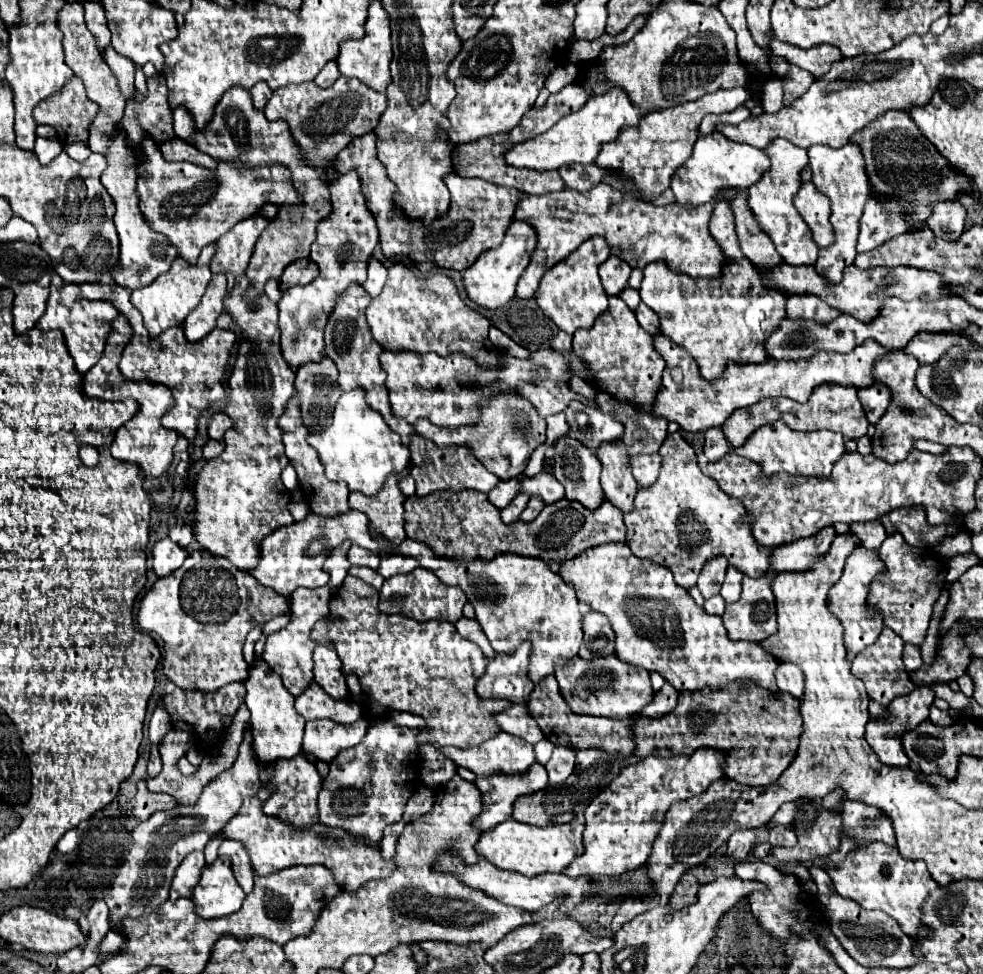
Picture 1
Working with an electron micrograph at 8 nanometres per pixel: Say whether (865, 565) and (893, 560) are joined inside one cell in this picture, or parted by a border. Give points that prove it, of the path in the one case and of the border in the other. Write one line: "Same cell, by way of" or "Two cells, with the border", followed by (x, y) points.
Two cells, with the border (877, 551), (879, 559), (883, 562), (883, 572), (880, 572), (870, 584), (866, 604), (881, 615), (886, 628)

